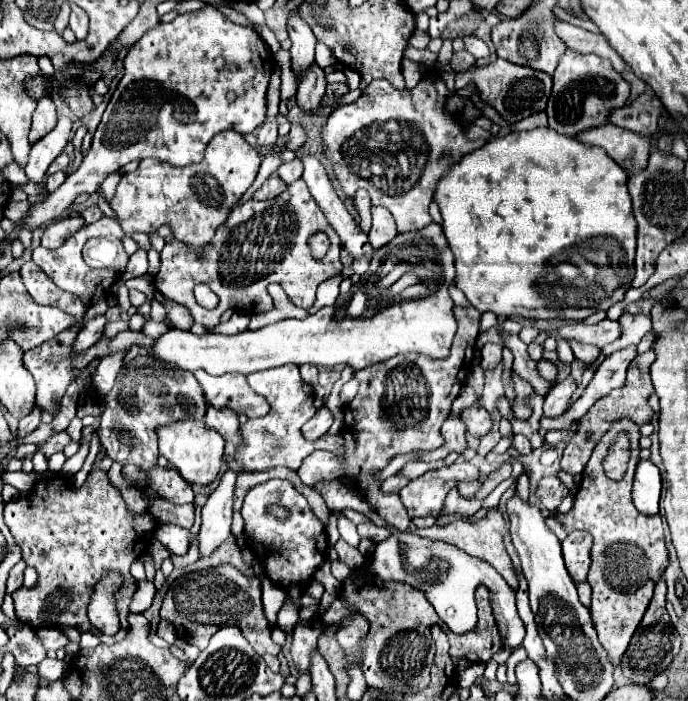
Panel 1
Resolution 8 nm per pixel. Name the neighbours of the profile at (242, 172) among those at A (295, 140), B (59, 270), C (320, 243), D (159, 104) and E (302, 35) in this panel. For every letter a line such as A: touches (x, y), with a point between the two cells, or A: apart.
A: apart
B: touches (119, 228)
C: apart
D: touches (203, 154)
E: apart

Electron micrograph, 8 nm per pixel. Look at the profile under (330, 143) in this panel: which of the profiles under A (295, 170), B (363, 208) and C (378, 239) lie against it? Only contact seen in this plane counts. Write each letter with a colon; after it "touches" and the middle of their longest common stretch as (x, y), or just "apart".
A: apart
B: touches (368, 194)
C: touches (390, 214)

